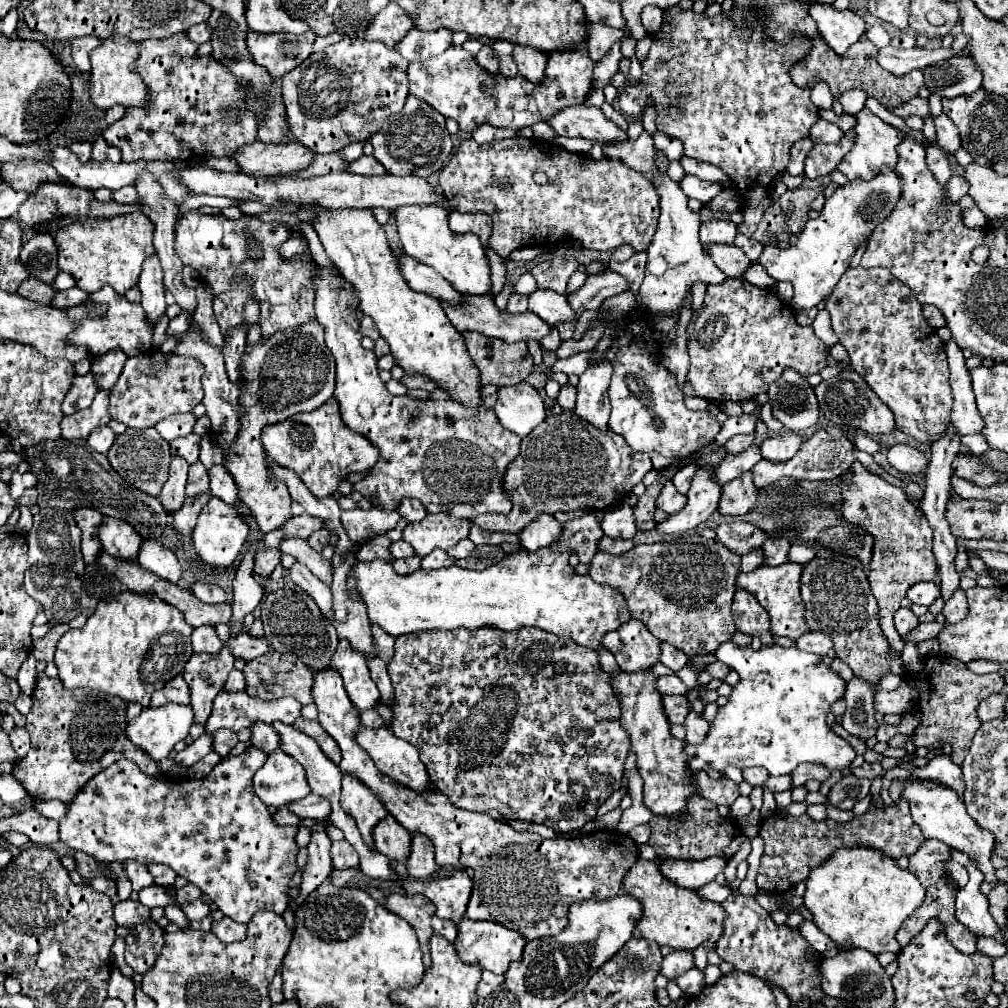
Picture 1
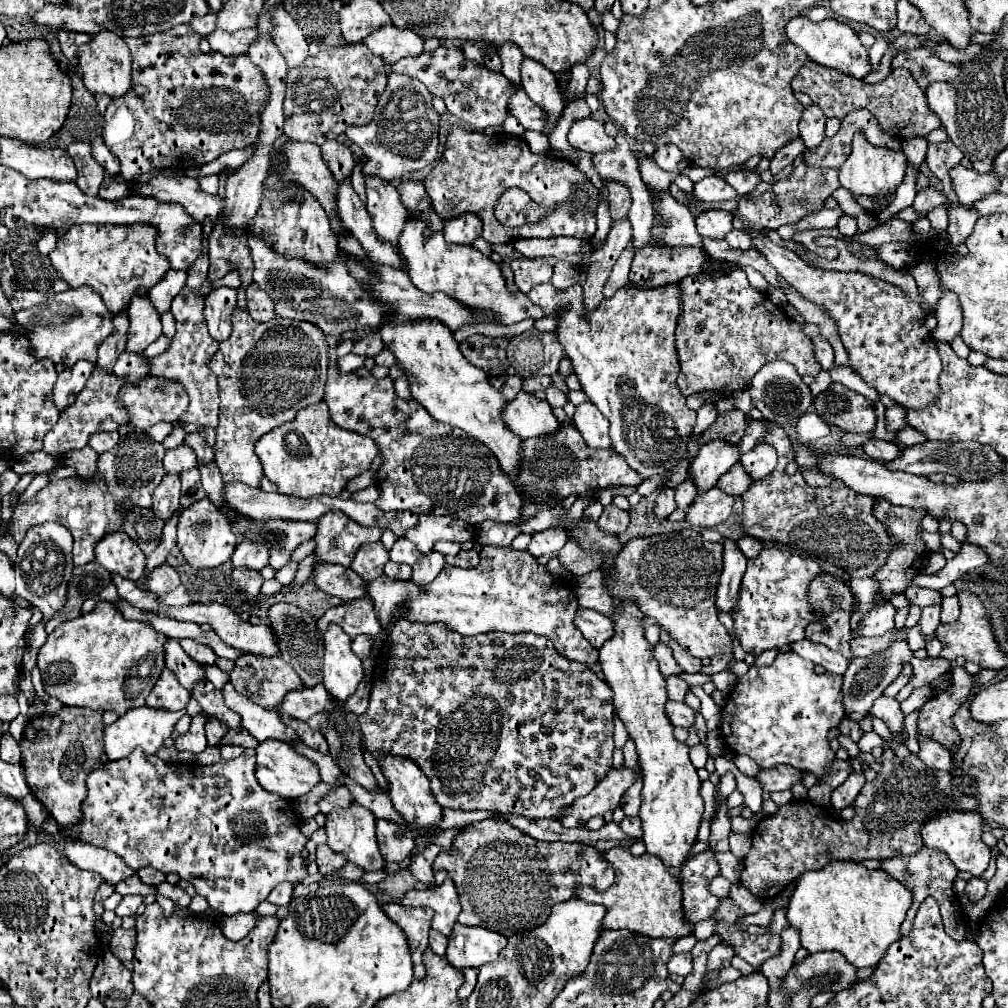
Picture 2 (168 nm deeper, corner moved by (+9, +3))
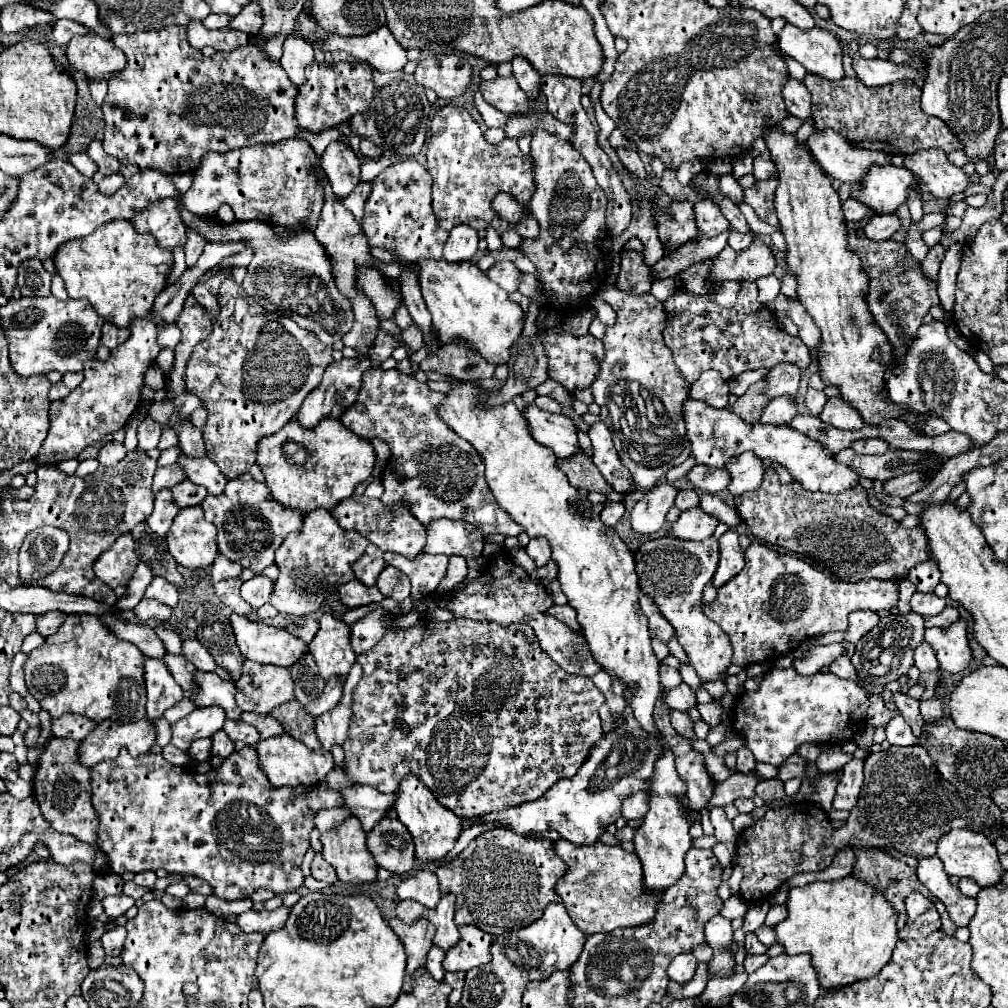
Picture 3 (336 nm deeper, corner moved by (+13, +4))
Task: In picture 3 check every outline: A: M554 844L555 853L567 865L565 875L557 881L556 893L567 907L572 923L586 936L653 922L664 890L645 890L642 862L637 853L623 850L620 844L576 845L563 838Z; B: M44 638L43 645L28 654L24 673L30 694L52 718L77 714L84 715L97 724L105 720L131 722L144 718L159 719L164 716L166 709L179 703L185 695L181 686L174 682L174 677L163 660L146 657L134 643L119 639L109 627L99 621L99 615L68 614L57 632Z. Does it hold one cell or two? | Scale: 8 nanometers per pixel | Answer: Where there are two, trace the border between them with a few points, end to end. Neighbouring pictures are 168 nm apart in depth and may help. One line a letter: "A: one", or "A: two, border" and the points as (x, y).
A: one
B: two, border (145, 656), (143, 667), (146, 717)

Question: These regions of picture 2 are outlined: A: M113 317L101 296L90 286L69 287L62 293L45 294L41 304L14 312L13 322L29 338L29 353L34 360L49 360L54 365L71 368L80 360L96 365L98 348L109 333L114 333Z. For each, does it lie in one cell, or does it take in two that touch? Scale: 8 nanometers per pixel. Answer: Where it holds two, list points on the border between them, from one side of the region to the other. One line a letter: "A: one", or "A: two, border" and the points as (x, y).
A: one

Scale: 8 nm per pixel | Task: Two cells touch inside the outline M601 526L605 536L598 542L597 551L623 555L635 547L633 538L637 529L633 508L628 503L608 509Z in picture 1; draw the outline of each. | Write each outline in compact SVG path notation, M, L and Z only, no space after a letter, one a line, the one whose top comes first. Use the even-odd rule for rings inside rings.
M625 503L608 509L601 521L601 526L605 536L633 540L637 533L633 508Z
M604 536L601 542L598 542L597 551L603 551L612 555L623 555L630 549L635 547L633 540L631 539L614 539L608 536Z

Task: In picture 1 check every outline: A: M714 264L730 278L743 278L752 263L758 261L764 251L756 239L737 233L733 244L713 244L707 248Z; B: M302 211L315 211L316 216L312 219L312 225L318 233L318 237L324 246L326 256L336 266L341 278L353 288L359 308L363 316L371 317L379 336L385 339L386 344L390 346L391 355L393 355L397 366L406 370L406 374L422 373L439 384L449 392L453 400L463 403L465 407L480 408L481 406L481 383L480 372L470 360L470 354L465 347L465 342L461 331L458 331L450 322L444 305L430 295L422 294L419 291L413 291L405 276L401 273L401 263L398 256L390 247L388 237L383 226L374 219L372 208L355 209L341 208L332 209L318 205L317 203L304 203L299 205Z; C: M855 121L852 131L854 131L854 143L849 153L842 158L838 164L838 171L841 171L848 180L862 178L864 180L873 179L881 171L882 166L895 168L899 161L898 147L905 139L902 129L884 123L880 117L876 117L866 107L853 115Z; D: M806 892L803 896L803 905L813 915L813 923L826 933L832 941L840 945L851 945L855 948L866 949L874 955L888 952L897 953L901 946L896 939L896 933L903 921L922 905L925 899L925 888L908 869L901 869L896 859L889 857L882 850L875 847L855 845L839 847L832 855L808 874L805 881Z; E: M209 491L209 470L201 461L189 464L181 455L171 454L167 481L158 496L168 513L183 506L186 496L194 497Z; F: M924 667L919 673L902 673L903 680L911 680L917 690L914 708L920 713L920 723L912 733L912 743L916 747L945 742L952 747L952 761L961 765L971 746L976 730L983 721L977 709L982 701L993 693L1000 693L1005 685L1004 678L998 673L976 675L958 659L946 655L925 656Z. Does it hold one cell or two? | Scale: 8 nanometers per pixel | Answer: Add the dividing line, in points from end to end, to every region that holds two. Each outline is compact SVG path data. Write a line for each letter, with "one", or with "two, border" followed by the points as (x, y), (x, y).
A: two, border (732, 244), (737, 246), (751, 263)
B: one
C: one
D: one
E: two, border (190, 464), (184, 488), (186, 495)
F: one

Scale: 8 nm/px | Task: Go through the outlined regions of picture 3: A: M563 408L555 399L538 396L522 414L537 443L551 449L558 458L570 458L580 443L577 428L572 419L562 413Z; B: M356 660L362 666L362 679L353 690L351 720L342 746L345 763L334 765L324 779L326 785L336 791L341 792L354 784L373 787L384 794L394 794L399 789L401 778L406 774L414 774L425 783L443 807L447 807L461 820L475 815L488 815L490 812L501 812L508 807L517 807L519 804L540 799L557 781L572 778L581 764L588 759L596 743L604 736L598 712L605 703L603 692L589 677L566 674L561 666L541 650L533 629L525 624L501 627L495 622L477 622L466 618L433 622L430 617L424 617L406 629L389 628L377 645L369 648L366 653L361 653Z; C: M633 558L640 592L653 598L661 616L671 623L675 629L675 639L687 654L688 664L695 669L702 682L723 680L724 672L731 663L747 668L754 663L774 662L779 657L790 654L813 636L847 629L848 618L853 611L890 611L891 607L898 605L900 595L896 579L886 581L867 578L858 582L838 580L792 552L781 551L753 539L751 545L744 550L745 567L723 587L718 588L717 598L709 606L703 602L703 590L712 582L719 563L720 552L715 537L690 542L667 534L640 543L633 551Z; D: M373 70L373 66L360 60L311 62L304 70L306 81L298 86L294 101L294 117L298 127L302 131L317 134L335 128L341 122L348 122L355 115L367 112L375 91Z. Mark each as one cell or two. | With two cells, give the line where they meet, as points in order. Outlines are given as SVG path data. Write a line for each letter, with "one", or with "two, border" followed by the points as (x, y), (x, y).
A: two, border (534, 404), (550, 412), (561, 413)
B: one
C: two, border (703, 603), (703, 612), (729, 639), (732, 646), (732, 662)
D: one

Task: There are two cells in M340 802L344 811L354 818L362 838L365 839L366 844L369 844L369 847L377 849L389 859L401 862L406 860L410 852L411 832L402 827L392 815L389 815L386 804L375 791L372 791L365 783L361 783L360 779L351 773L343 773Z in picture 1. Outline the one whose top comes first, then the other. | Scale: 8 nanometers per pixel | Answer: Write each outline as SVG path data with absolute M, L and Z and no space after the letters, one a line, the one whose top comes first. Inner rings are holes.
M343 773L340 802L344 811L354 818L365 843L374 848L372 831L389 814L381 797L365 783L361 783L358 777Z
M386 815L372 831L374 848L389 859L403 862L410 852L411 832L392 815Z

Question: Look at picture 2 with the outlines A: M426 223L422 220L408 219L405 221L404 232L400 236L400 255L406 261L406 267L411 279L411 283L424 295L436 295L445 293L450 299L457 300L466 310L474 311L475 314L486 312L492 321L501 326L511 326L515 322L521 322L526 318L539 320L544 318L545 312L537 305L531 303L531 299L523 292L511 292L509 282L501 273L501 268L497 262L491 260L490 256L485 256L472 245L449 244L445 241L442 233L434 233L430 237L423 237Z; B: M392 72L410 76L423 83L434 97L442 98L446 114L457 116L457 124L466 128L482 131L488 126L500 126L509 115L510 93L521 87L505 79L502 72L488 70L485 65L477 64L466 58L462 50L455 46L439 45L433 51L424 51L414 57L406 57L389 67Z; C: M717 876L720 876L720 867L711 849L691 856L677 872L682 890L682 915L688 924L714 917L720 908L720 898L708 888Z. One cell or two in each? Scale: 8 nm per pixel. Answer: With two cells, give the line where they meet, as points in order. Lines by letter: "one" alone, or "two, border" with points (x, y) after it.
A: one
B: one
C: one

